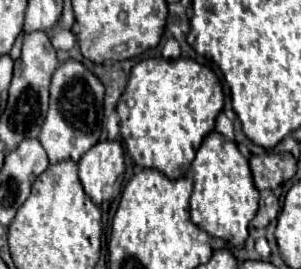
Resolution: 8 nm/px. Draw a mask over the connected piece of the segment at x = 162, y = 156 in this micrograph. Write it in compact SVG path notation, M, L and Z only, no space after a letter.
M178 57L178 59L142 59L138 61L132 71L128 85L124 89L124 95L121 96L116 111L120 113L120 135L126 145L126 151L134 159L136 165L140 167L152 167L162 171L170 179L180 179L184 177L186 169L190 167L202 139L214 131L214 121L216 115L224 107L224 93L218 75L206 67L200 65L194 59Z

